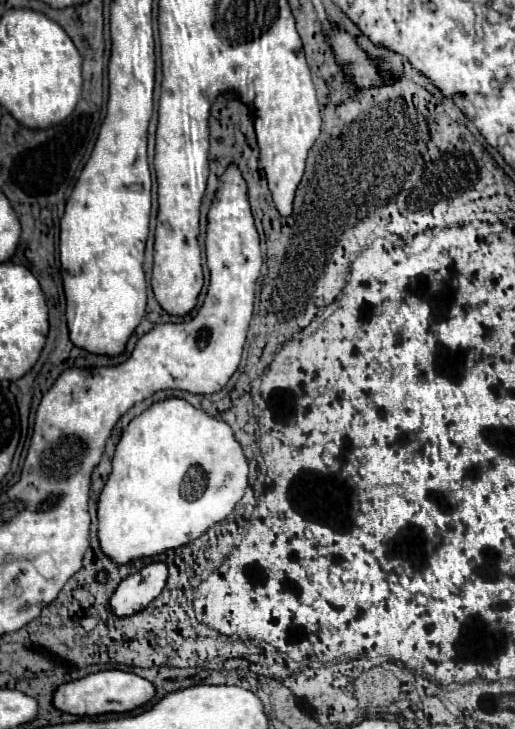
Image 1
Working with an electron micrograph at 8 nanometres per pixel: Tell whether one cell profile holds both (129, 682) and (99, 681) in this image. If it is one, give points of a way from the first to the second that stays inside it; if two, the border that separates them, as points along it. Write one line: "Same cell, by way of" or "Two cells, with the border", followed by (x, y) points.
Same cell, by way of (109, 676)

